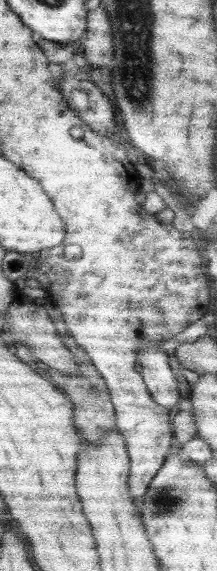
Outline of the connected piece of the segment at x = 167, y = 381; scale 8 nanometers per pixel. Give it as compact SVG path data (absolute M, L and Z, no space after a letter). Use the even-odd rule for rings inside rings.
M142 345L138 349L136 361L142 366L140 373L152 399L170 411L172 407L177 407L181 400L176 385L178 381L174 378L168 355L162 351L162 347Z

